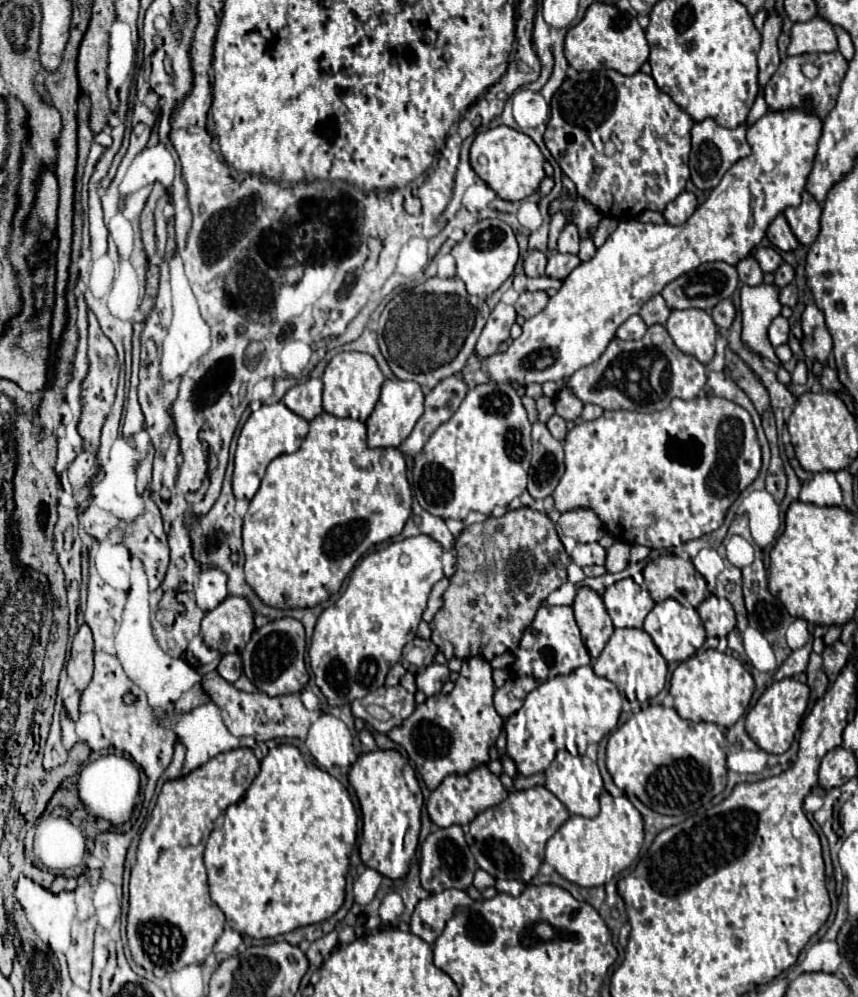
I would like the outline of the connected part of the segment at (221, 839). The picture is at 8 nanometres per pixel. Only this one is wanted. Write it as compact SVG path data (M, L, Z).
M279 744L261 760L261 770L245 798L231 804L223 826L213 830L205 848L211 900L223 910L227 924L251 938L275 938L299 926L331 918L343 904L349 854L357 840L357 812L345 786L325 770L305 762L291 744Z

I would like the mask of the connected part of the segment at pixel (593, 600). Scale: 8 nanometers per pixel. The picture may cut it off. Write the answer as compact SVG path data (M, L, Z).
M581 586L577 588L573 610L587 650L591 658L597 658L615 630L605 610L605 604L597 592L593 592L587 586Z

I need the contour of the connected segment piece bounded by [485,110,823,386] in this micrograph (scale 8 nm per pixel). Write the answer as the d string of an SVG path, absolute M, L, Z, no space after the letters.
M769 110L761 120L757 120L747 130L747 142L751 154L737 160L721 178L721 182L711 190L709 198L693 212L693 216L679 226L671 224L643 224L639 220L623 220L617 230L605 240L605 244L587 262L581 262L561 284L557 294L549 300L547 308L537 316L525 320L523 334L511 342L507 352L499 352L487 358L485 368L491 380L509 382L515 380L521 386L529 382L563 382L571 378L579 368L593 364L615 338L617 328L655 294L673 282L681 274L701 266L703 262L727 262L737 264L741 258L749 256L765 238L769 224L785 212L789 206L801 204L801 192L805 190L807 176L813 166L817 152L817 142L821 138L823 122L815 116L805 114L805 110L773 112Z

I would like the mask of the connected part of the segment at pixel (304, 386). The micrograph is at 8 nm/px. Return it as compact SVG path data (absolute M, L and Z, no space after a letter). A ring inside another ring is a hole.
M307 380L301 382L297 386L293 386L283 402L289 410L293 410L295 414L303 416L305 420L313 420L315 416L319 416L323 412L323 404L321 404L321 392L323 392L323 382L317 380Z

